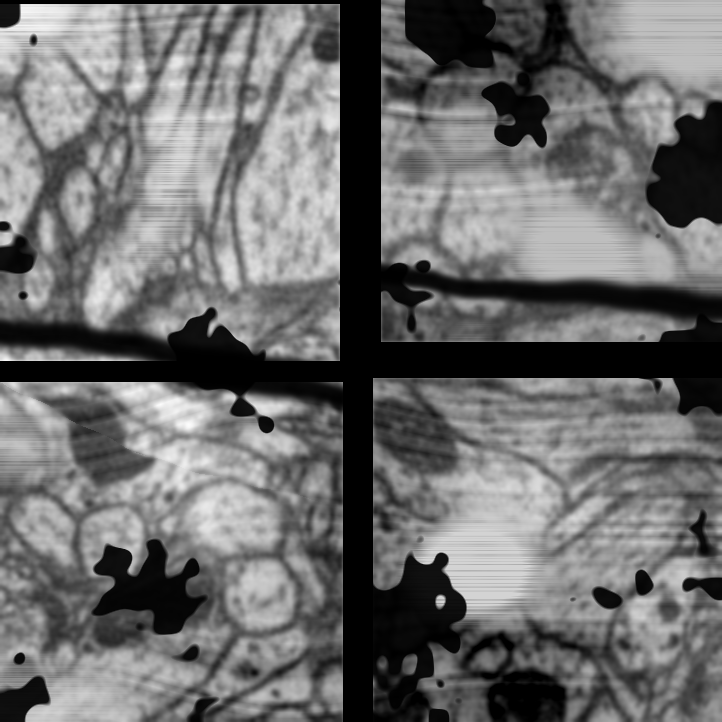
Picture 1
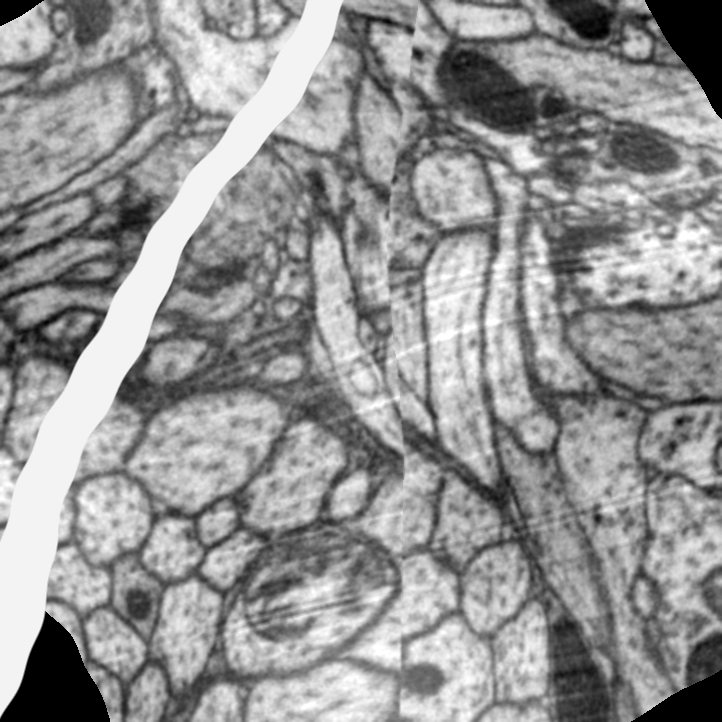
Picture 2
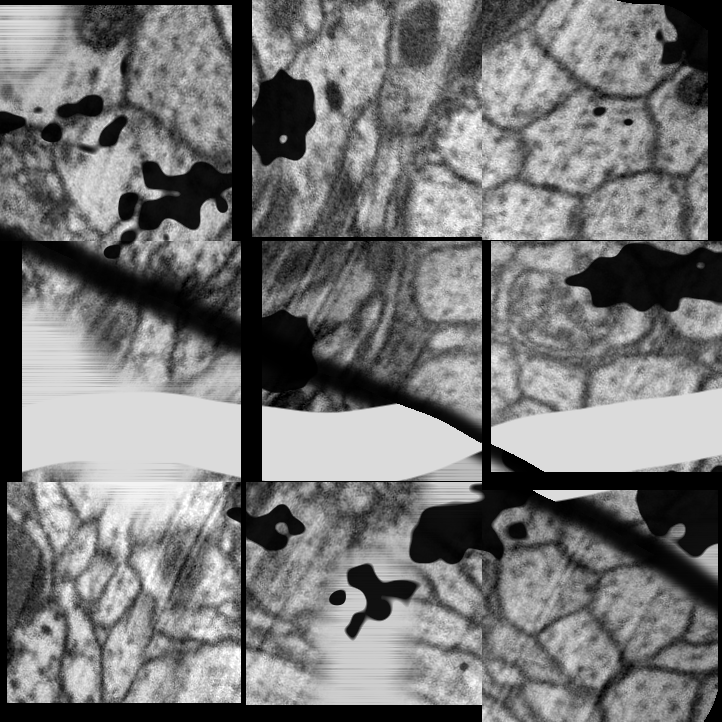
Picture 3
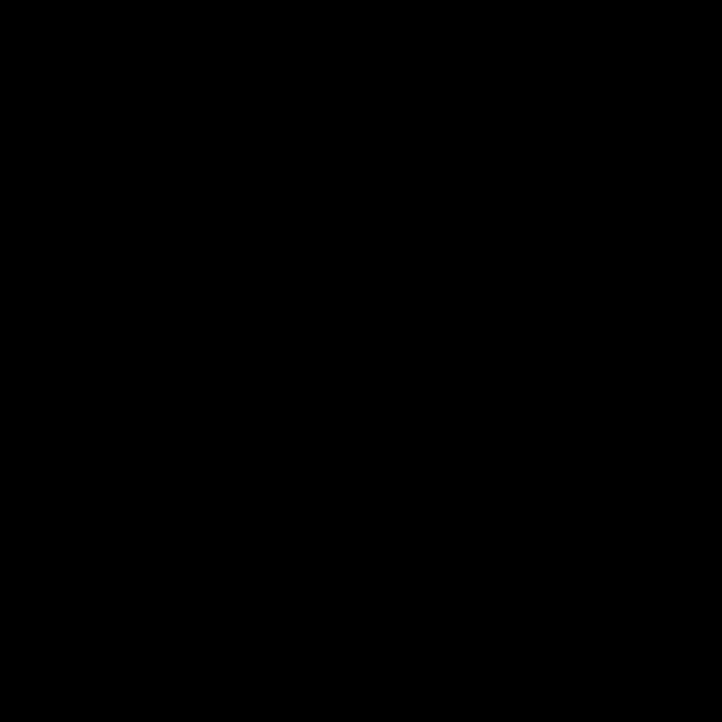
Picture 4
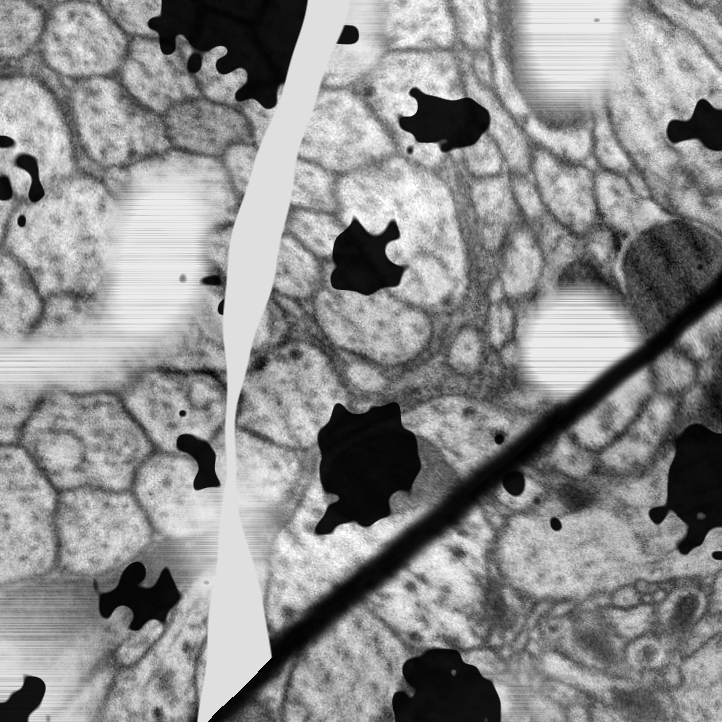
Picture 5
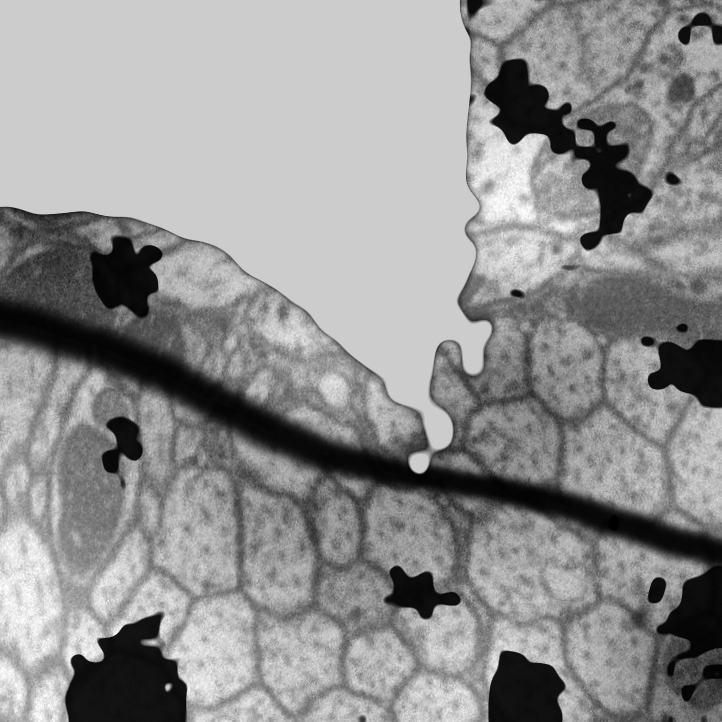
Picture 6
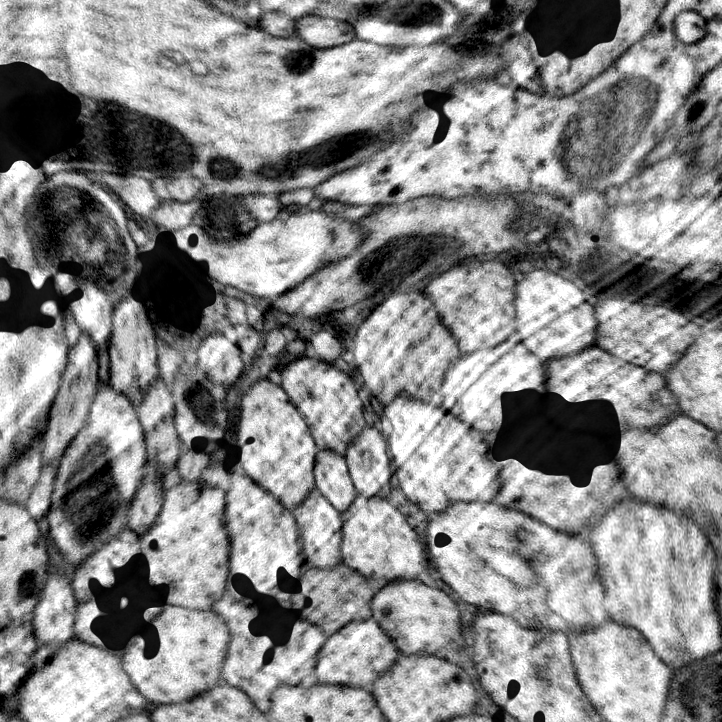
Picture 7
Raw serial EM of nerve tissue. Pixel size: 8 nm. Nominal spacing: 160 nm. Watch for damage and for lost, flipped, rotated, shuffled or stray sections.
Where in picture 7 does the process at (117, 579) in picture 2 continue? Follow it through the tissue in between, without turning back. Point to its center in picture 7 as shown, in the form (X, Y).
(322, 595)

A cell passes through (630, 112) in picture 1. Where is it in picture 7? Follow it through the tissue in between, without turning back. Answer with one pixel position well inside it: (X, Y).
(378, 480)

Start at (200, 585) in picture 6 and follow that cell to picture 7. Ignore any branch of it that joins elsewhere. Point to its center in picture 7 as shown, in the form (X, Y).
(183, 551)

